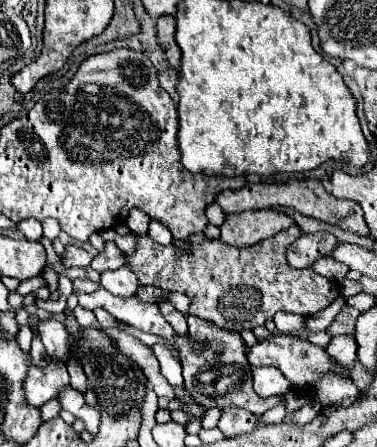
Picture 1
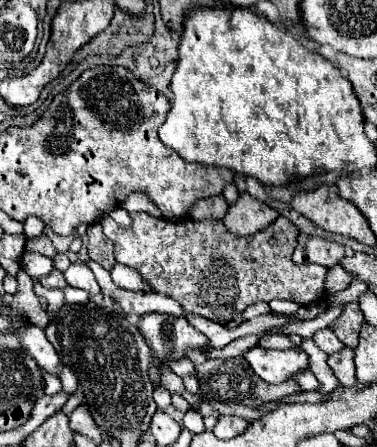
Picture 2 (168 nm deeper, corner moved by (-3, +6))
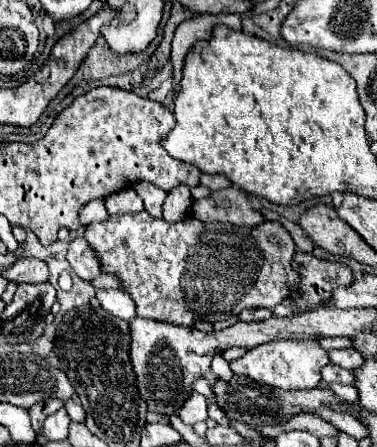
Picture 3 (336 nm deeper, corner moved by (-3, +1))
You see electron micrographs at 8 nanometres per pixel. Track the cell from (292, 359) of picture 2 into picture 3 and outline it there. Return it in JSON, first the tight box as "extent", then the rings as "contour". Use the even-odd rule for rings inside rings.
{"extent":[230,341,330,389],"contour":[[[272,341],[250,349],[244,357],[230,363],[232,371],[246,375],[258,383],[278,387],[278,389],[312,389],[320,385],[320,369],[328,365],[330,359],[326,351],[314,341]]]}

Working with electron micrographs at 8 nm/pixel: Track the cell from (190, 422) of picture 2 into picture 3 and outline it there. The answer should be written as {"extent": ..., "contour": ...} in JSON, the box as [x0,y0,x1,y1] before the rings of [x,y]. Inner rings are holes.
{"extent":[180,391,208,425],"contour":[[[192,391],[188,401],[184,401],[182,409],[180,409],[180,419],[186,423],[186,425],[196,425],[200,421],[206,421],[208,419],[208,413],[206,413],[206,397]]]}

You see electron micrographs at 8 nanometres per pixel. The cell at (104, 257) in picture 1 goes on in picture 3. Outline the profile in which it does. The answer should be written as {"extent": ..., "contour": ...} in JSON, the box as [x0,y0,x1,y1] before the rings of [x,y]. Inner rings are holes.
{"extent":[66,237,102,281],"contour":[[[84,237],[70,241],[70,249],[68,249],[66,259],[70,261],[70,265],[74,267],[74,271],[76,271],[82,279],[92,281],[94,277],[98,277],[98,275],[102,273],[100,259],[98,259],[94,247],[88,245],[88,241],[86,241]]]}

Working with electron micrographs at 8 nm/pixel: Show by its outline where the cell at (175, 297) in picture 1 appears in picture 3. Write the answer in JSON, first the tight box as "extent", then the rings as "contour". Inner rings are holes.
{"extent":[90,273,120,289],"contour":[[[102,273],[102,275],[98,275],[96,279],[92,279],[90,283],[92,283],[96,289],[100,289],[100,287],[120,289],[120,281],[118,281],[118,277],[114,277],[114,275],[110,275],[110,273]]]}

